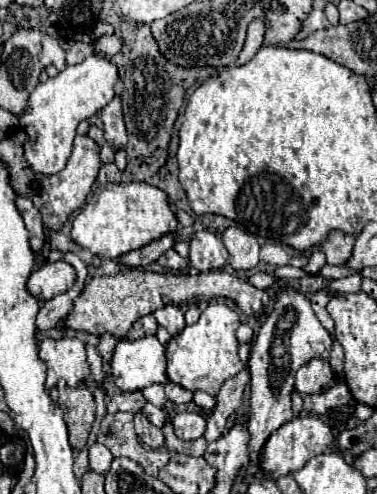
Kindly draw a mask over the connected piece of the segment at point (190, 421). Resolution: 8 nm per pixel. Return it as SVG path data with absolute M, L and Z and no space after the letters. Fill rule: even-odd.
M183 411L183 413L175 413L171 417L175 435L183 441L189 439L199 439L205 433L205 419L199 413L191 413L191 411Z

